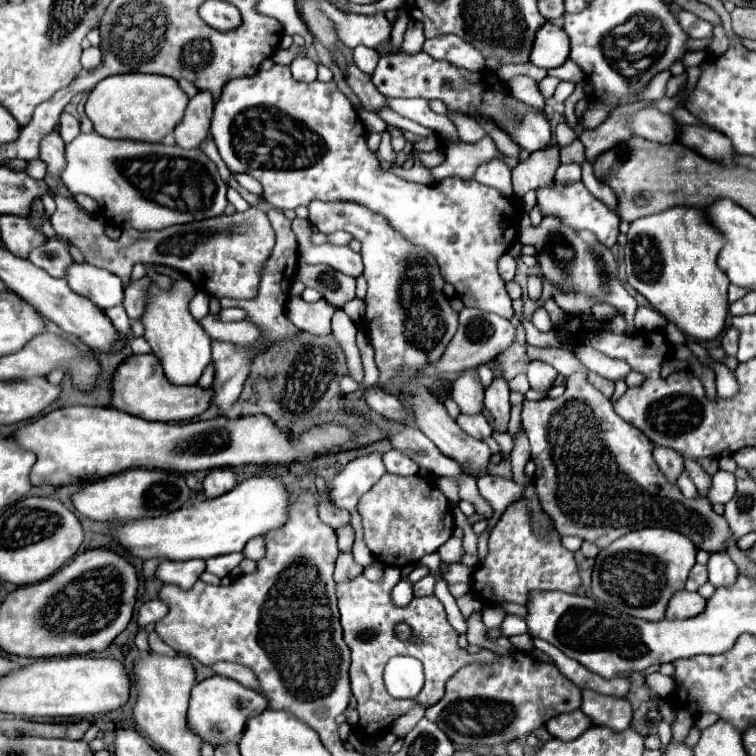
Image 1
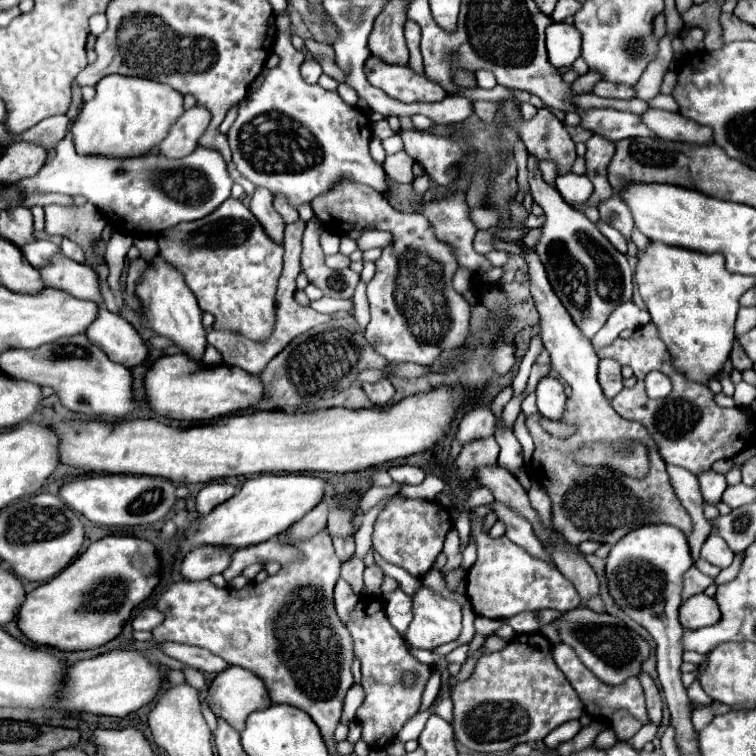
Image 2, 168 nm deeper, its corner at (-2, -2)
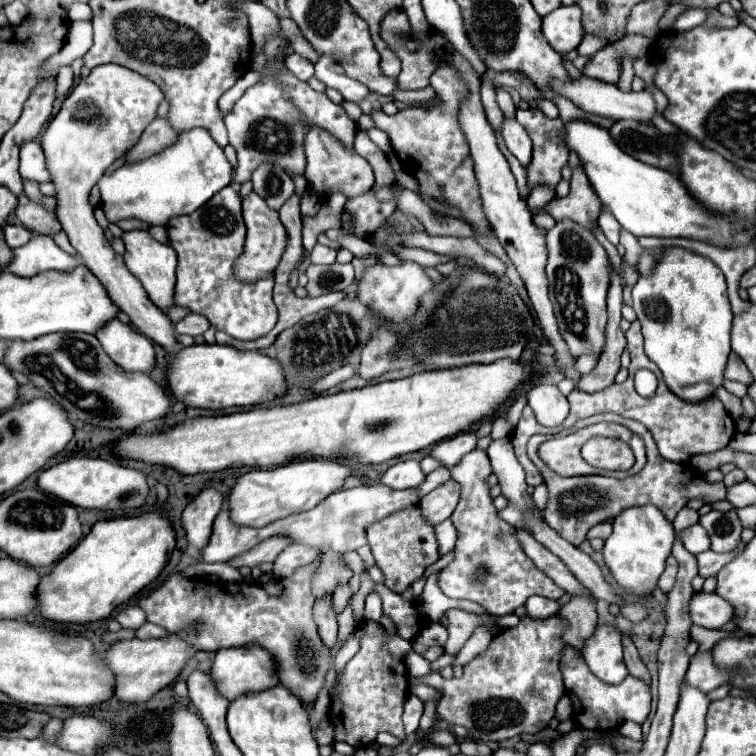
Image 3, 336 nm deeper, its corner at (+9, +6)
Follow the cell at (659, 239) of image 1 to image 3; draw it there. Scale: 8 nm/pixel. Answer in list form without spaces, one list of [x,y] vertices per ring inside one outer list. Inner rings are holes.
[[[665,248],[661,260],[657,260],[649,278],[639,278],[633,288],[633,310],[643,326],[645,354],[663,372],[667,388],[685,402],[701,402],[711,398],[717,388],[723,386],[725,366],[731,352],[731,324],[733,312],[727,296],[727,282],[723,272],[705,256],[689,252],[685,248]]]

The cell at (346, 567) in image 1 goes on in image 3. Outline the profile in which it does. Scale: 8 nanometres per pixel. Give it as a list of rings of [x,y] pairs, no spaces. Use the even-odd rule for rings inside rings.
[[[333,598],[317,602],[313,608],[313,620],[317,624],[317,632],[327,648],[333,648],[337,642],[337,618],[335,612],[331,610],[331,604]]]

